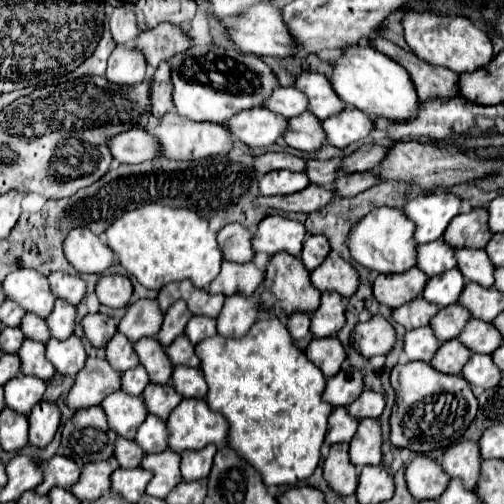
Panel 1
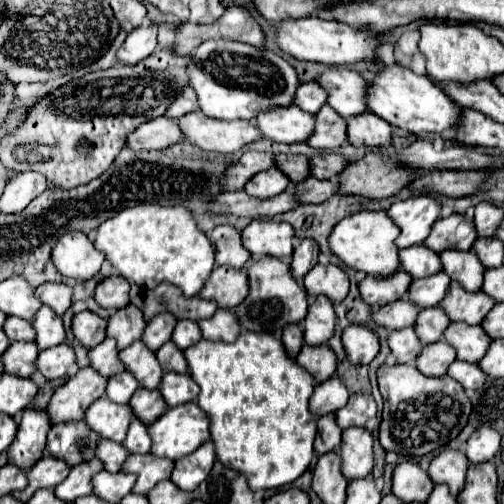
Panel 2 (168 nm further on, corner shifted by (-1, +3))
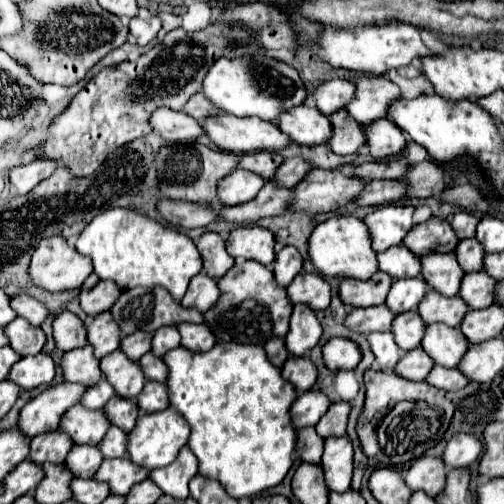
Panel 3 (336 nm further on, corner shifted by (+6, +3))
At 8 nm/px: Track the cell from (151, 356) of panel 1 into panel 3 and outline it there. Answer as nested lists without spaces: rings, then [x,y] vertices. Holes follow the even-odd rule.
[[[120,349],[100,359],[100,371],[106,377],[106,381],[114,387],[116,395],[124,399],[136,399],[136,395],[146,383],[140,365],[130,361]]]

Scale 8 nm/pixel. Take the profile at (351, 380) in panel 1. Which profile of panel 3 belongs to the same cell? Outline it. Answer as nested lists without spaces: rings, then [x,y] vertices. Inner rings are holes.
[[[318,389],[300,393],[290,407],[290,419],[294,423],[294,429],[302,429],[310,425],[314,427],[320,421],[320,417],[328,411],[328,407],[330,407],[328,397]]]

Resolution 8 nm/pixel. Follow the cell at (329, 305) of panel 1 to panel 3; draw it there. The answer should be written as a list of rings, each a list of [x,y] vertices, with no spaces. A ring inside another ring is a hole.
[[[294,305],[290,317],[290,331],[284,337],[284,345],[290,355],[302,357],[306,355],[320,339],[322,327],[316,319],[316,313],[306,305]]]

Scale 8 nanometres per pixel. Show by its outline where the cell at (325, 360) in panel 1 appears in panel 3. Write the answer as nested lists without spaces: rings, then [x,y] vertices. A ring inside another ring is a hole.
[[[288,357],[288,361],[282,367],[282,377],[286,381],[290,381],[296,389],[296,393],[300,395],[314,387],[318,371],[308,357]]]

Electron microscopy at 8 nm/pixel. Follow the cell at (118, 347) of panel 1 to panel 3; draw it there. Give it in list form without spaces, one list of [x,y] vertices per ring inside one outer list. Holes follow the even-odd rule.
[[[78,347],[74,351],[68,351],[60,359],[60,369],[64,381],[70,383],[80,383],[84,387],[92,387],[100,381],[100,365],[98,359],[92,353],[92,347]]]

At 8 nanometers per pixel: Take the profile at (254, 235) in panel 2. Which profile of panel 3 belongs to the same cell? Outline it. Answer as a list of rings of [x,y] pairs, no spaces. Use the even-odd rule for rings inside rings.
[[[258,225],[238,227],[230,233],[226,241],[226,251],[234,259],[252,259],[262,263],[264,267],[272,267],[274,263],[274,235],[268,229],[262,229]]]

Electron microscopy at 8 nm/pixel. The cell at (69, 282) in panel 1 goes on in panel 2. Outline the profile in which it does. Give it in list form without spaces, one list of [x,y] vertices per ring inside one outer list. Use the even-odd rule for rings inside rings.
[[[43,283],[35,289],[35,295],[41,303],[53,307],[57,315],[63,315],[73,303],[73,289],[65,283]]]

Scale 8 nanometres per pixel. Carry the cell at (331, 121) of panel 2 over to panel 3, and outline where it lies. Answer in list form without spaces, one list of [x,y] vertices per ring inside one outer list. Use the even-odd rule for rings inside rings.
[[[346,109],[338,111],[336,115],[330,115],[332,127],[334,127],[334,135],[328,141],[328,145],[332,147],[334,153],[338,155],[350,155],[356,153],[360,147],[364,147],[364,131],[360,131],[360,123],[356,123],[356,119],[352,119],[348,115]]]

